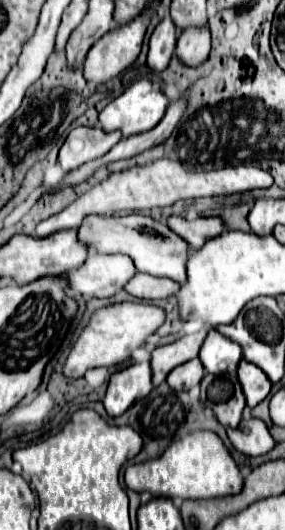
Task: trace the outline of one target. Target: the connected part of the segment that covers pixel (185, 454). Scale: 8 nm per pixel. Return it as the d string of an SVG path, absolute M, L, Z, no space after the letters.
M195 431L171 443L161 457L139 465L129 465L124 474L128 489L137 493L149 491L153 497L181 497L181 499L211 499L235 495L243 489L243 477L231 453L213 431Z

